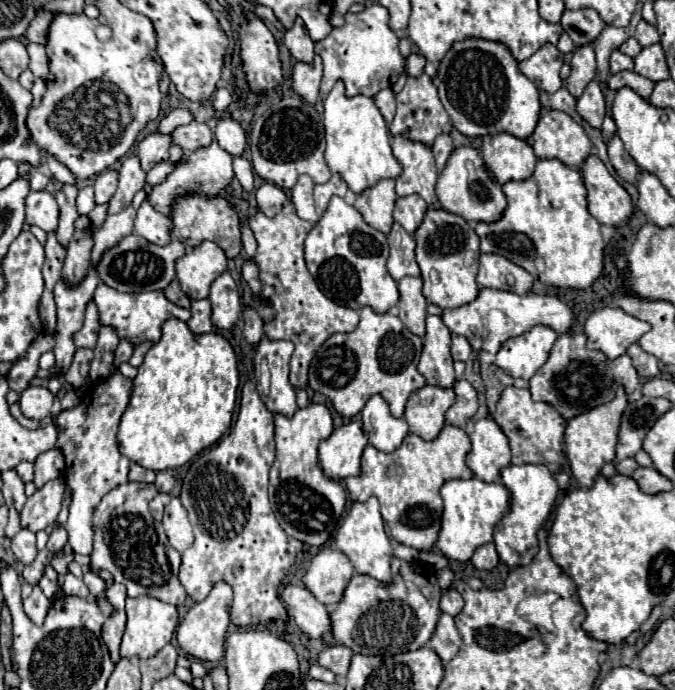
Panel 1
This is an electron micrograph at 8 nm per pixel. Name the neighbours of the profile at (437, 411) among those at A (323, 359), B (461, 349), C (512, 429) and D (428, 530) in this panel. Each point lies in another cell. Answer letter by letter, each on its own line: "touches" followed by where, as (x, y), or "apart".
A: touches (409, 395)
B: apart
C: apart
D: touches (424, 438)

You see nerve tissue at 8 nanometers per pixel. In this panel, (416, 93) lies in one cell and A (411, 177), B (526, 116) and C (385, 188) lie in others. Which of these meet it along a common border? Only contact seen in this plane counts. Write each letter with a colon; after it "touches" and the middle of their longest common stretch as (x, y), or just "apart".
A: touches (413, 139)
B: touches (441, 103)
C: apart

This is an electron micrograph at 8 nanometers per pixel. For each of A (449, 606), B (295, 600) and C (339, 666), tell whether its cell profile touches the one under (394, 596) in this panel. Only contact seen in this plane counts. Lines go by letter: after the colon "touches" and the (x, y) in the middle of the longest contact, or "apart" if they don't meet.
A: touches (439, 602)
B: touches (329, 621)
C: touches (344, 645)

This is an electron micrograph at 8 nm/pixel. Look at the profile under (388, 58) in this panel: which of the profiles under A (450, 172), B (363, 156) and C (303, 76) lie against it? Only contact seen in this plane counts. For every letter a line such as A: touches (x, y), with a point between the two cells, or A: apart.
A: apart
B: touches (345, 91)
C: touches (322, 74)

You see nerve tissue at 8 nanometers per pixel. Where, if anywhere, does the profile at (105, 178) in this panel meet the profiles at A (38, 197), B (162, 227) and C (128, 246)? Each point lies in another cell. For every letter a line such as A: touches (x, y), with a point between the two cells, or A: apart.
A: apart
B: apart
C: apart

